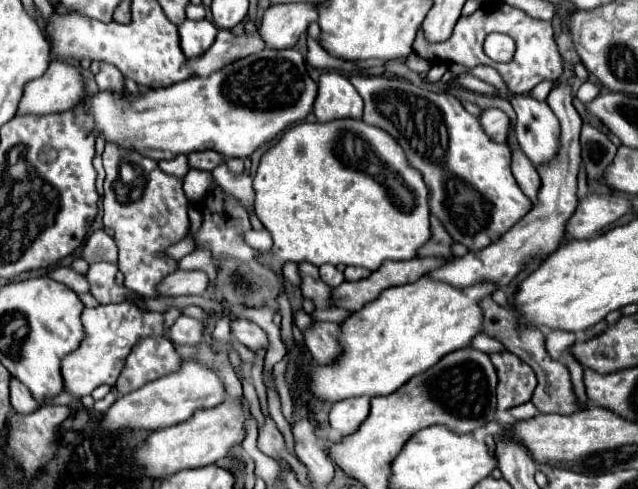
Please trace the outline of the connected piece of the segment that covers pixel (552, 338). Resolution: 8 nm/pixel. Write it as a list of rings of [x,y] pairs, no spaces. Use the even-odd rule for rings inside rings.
[[[553,330],[553,332],[550,332],[546,336],[546,350],[553,360],[559,360],[563,356],[563,350],[567,350],[575,342],[575,338],[577,338],[575,334],[561,332],[561,330]]]

